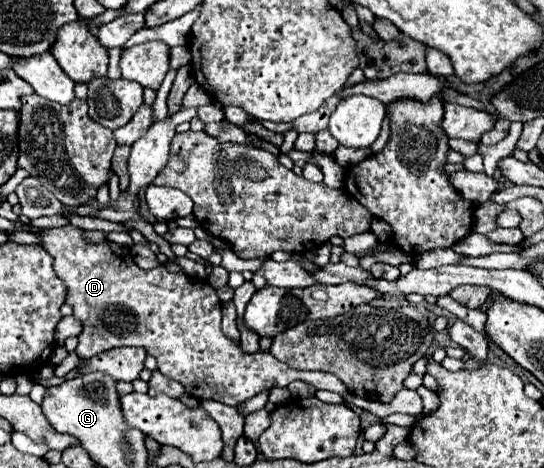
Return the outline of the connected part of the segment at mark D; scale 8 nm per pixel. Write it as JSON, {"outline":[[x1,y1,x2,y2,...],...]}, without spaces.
{"outline":[[65,226,51,228,43,232,43,248,55,258,55,272,67,284,69,294,67,302,73,306,75,318,83,322,83,332,79,334,77,356,93,358,99,352,117,348,117,346,141,346,147,354,157,358,161,372,177,380,185,386,185,392,197,400,215,400,227,406,239,406,259,394,265,388,273,386,289,386,295,380,305,380,319,390,331,390,345,396,349,390,345,384,327,372,301,372,283,362,279,362,273,354,247,354,233,340,229,340,221,330,221,300,215,288,207,280,191,278,185,274,169,272,165,266,157,266,153,270,143,270,133,262,131,252,125,246,115,242,103,244,87,244,81,238,81,228]]}

